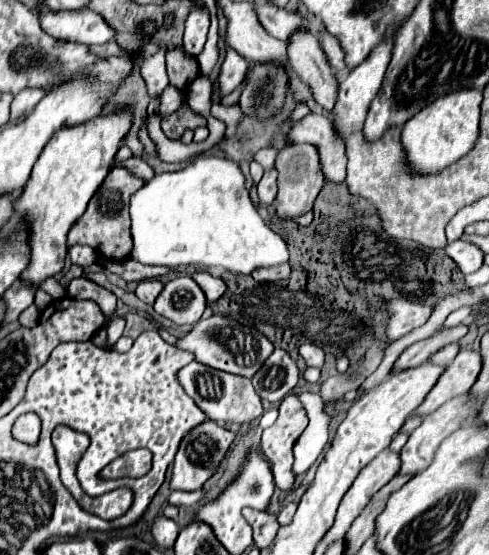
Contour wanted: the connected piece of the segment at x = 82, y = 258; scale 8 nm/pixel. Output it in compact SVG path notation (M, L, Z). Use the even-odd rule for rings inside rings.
M72 246L70 250L68 250L68 256L70 256L70 260L72 260L72 264L78 264L78 266L82 266L82 268L86 268L86 266L92 266L92 264L96 264L96 252L92 252L92 248L88 248L88 246Z

